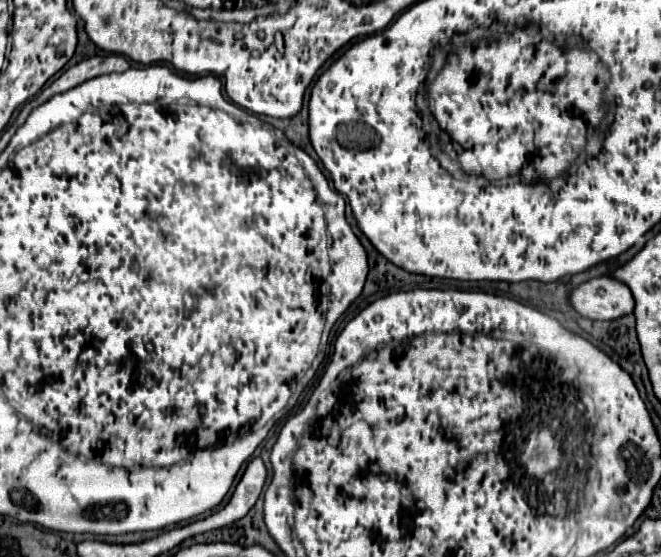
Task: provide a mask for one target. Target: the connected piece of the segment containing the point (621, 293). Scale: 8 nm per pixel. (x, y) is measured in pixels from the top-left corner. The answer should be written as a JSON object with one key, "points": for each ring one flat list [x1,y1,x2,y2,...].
{"points":[[607,276,587,280,567,296,569,306,589,320,615,320,633,312,631,290]]}

